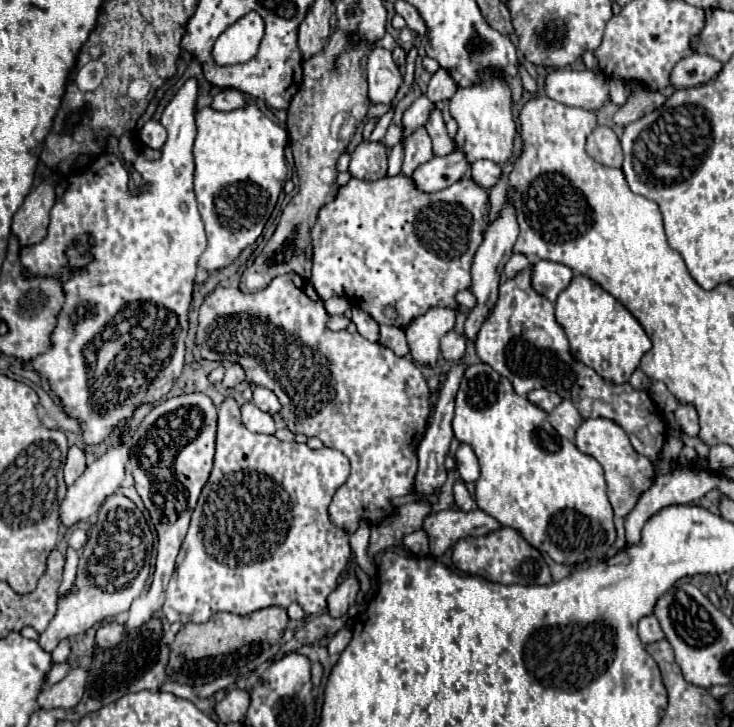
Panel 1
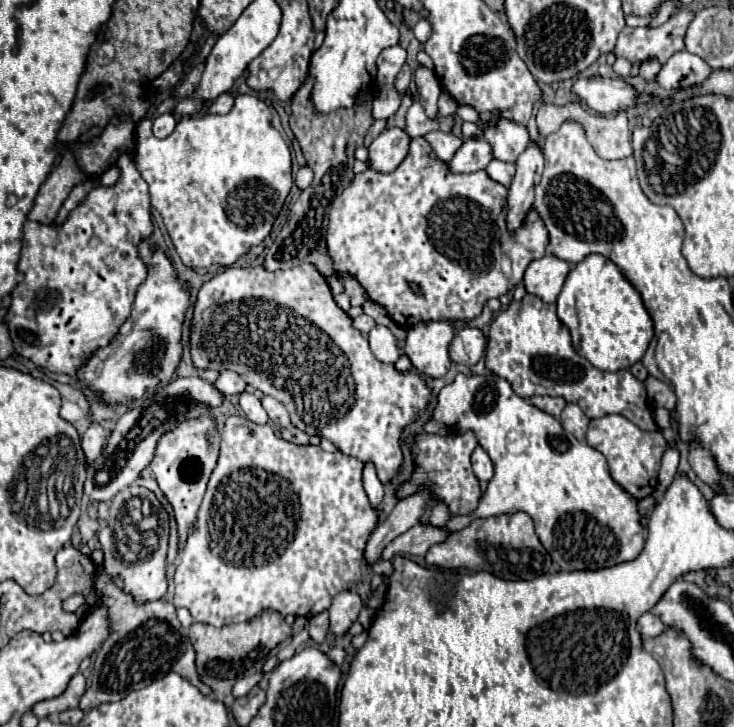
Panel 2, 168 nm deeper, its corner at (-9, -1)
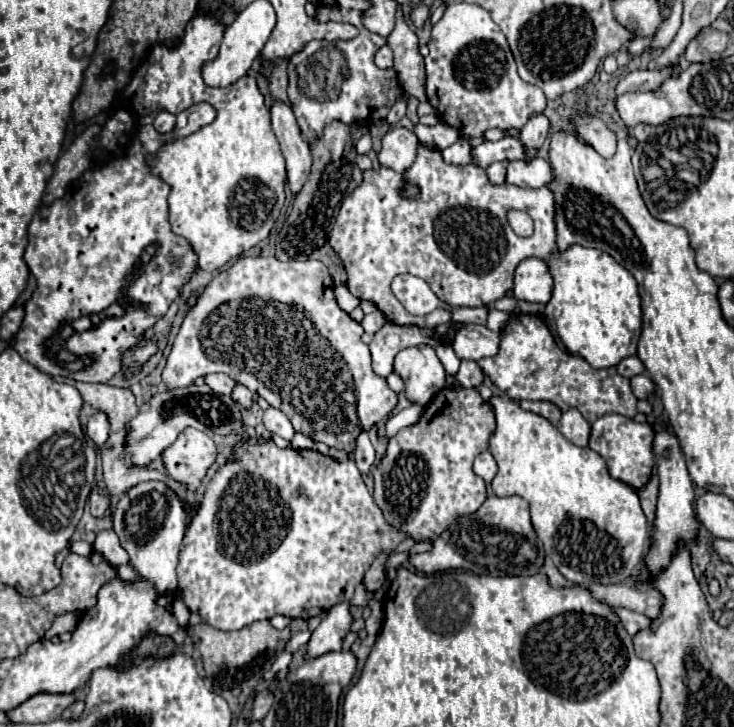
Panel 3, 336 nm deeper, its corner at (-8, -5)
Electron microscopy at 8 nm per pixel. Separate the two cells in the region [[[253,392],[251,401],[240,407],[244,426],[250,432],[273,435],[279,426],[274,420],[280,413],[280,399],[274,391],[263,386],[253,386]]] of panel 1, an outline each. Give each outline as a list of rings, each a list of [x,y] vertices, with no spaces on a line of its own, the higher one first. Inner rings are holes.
[[[253,386],[253,392],[254,395],[251,402],[253,402],[254,405],[268,414],[278,416],[281,405],[280,399],[278,399],[278,396],[276,396],[274,391],[263,388],[263,386]]]
[[[247,401],[240,407],[240,410],[244,426],[250,432],[266,435],[273,435],[277,432],[279,422],[274,422],[277,419],[276,416],[260,410],[253,402]]]

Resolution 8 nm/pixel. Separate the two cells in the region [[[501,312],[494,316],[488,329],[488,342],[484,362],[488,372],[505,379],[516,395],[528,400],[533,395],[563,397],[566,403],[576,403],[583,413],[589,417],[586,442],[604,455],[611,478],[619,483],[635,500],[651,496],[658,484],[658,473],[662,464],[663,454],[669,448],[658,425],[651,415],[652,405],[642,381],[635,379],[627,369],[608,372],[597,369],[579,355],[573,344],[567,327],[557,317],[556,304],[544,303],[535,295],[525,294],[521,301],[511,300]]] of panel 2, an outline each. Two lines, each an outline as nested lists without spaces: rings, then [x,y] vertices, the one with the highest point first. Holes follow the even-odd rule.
[[[525,294],[521,301],[511,300],[511,305],[505,305],[501,312],[494,316],[488,329],[488,342],[484,362],[488,372],[505,379],[516,395],[528,400],[533,395],[563,397],[566,403],[576,403],[589,420],[604,417],[604,415],[620,414],[635,423],[642,431],[658,430],[658,425],[651,415],[652,405],[647,397],[647,391],[642,381],[635,379],[627,369],[608,372],[597,369],[579,355],[573,344],[567,327],[561,324],[557,317],[556,304],[544,303],[535,295]]]
[[[620,414],[604,415],[590,420],[586,442],[604,455],[611,478],[635,500],[651,496],[658,484],[663,454],[669,448],[660,430],[642,431],[635,423]]]

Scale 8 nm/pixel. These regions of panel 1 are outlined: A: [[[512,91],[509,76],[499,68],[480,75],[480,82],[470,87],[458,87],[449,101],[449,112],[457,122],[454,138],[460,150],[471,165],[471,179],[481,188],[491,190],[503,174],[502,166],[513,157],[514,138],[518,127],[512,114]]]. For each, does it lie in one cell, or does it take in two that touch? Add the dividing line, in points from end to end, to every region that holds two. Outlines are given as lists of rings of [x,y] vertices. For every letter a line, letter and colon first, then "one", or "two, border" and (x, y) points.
A: two, border (471, 165), (477, 159), (483, 158), (495, 161), (501, 166)

